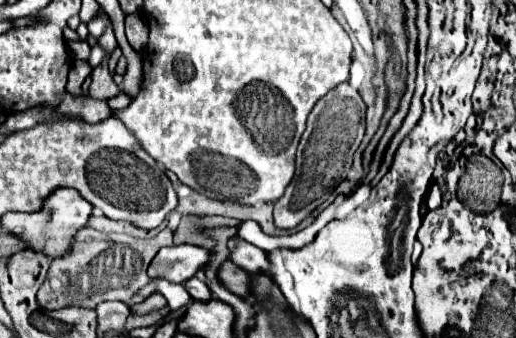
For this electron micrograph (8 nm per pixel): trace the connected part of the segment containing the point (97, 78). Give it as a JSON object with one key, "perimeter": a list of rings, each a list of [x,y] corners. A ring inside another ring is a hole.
{"perimeter":[[[105,57],[105,61],[101,65],[97,65],[91,73],[93,83],[89,87],[89,95],[93,99],[111,99],[111,97],[119,95],[119,85],[113,83],[111,73],[107,69],[107,61],[109,61],[109,57]]]}

